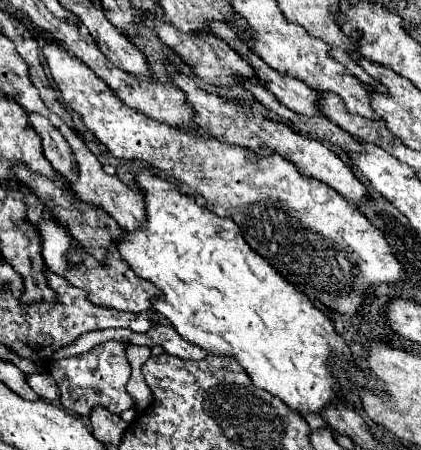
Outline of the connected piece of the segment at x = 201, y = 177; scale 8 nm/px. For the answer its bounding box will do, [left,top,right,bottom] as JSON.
[43,39,405,315]

